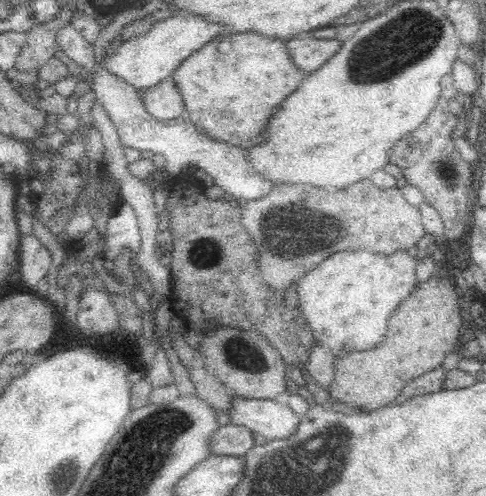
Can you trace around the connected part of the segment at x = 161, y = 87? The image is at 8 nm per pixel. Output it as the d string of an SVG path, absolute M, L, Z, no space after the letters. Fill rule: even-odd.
M171 78L146 89L142 99L145 110L156 121L184 120L187 115L182 95Z

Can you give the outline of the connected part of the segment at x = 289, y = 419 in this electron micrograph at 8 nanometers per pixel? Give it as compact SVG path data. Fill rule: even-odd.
M238 395L231 400L231 407L227 410L227 414L230 424L245 426L265 437L266 441L289 437L302 419L302 416L292 411L288 404L282 405L275 399L247 399Z

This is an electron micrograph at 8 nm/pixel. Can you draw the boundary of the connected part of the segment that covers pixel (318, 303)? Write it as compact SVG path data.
M376 248L336 252L299 280L297 298L316 342L338 356L374 349L384 341L390 315L414 292L415 278L416 262L406 250L390 254L376 252Z

